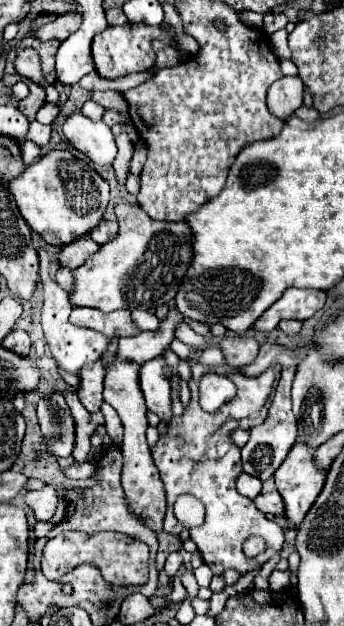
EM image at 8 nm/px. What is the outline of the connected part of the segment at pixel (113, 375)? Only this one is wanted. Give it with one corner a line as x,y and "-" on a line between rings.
117,362
111,366
107,378
105,378
105,402
111,404
123,426
125,426
125,438
123,438
123,474
121,474
121,486
123,486
123,492
125,492
125,498
127,498
127,506
129,510
147,526
151,528
155,534
157,534
157,540
159,540
159,550
157,550
157,560
155,560
155,566
160,572
164,568
165,560
167,556
173,552
173,550
181,550
181,538
179,536
165,536
163,534
163,518
165,518
165,490
163,490
163,482
159,478
159,472
157,472
157,466
153,464
153,458
151,458
151,450
147,446
147,440
145,440
145,430
147,430
147,418
145,418
145,412
147,412
147,406
145,406
145,400
143,400
143,394
139,390
139,364
135,362

